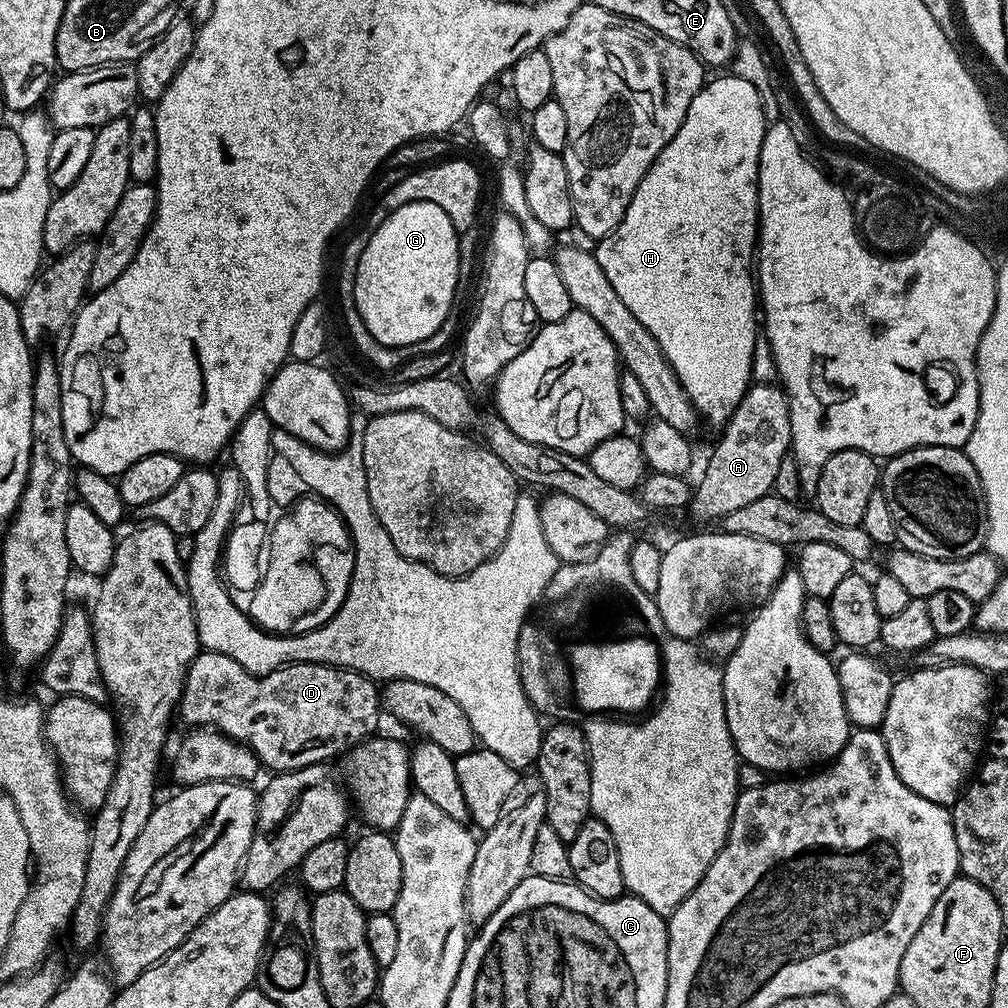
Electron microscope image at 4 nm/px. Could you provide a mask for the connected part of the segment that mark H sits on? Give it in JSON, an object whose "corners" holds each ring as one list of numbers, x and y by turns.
{"corners":[[733,74,720,76,717,80,709,79,694,98,694,102,690,102,690,110,686,110,686,118,678,134,670,138,668,145,660,151,658,158,650,166,650,170,642,178,638,190,632,195,632,201,622,222,618,222,614,231,599,241,594,248,598,266,602,266,606,278,610,278,610,286,618,290,618,298,622,298,630,314,634,314,634,318,638,318,638,322,642,322,642,326,646,326,650,334,654,334,654,338,658,338,658,346,662,346,662,354,666,354,678,382,686,390,688,401,692,403,693,409,699,415,701,412,710,423,717,426,727,424,728,417,732,415,738,402,742,402,742,398,752,384,752,355,758,335,758,284,754,279,753,268,760,231,758,190,760,189,760,155,765,131,763,104,754,86]]}

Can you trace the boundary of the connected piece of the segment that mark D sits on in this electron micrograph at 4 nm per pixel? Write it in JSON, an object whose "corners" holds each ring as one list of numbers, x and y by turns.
{"corners":[[201,650,196,653,192,664,188,667,188,673,184,679,184,689,180,695,178,705,178,716,188,723,188,726,207,726,215,728,224,736,245,744,256,755,257,760,265,769,272,768,273,773,293,772,299,768,305,768,311,764,323,764,331,761,331,756,347,753,348,749,354,744,359,744,361,740,369,739,377,731,376,728,380,724,380,712,382,716,382,696,378,691,377,685,364,676,361,672,351,672,349,668,335,668,332,664,286,664,282,668,275,668,273,672,257,674,255,672,247,672,238,662,234,662,234,658,230,658,226,654,218,654,217,652,209,652]]}

